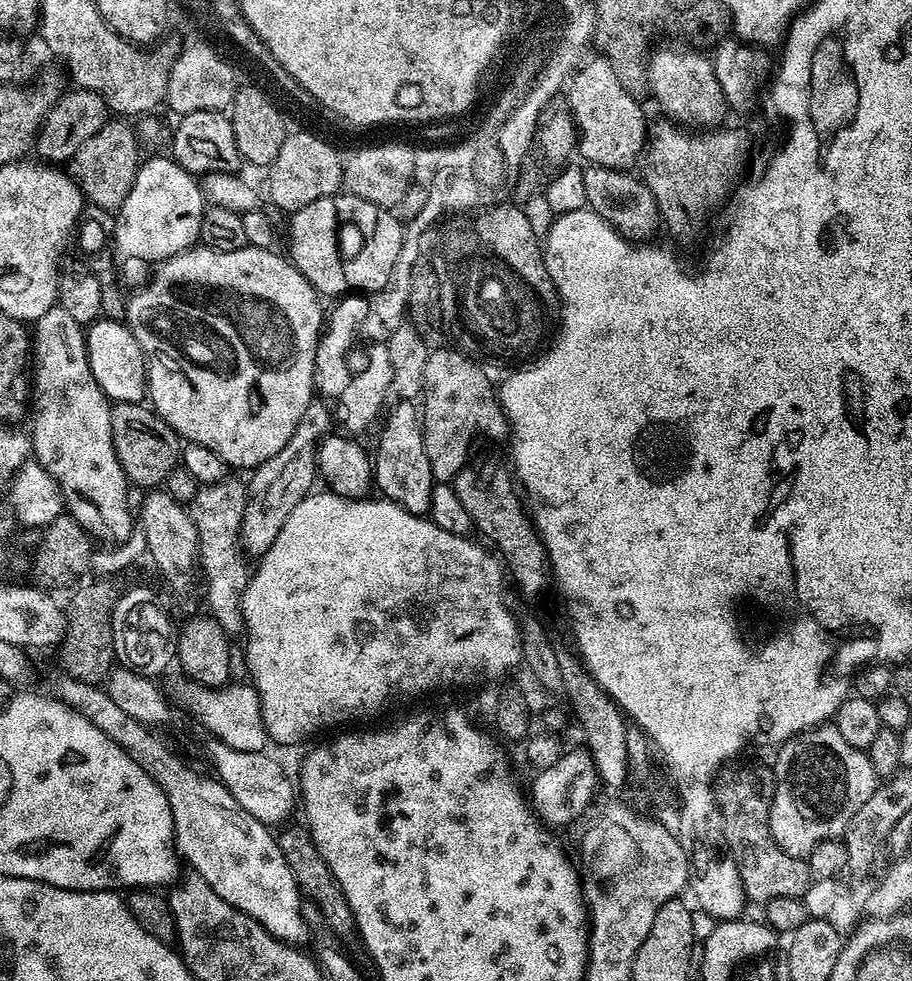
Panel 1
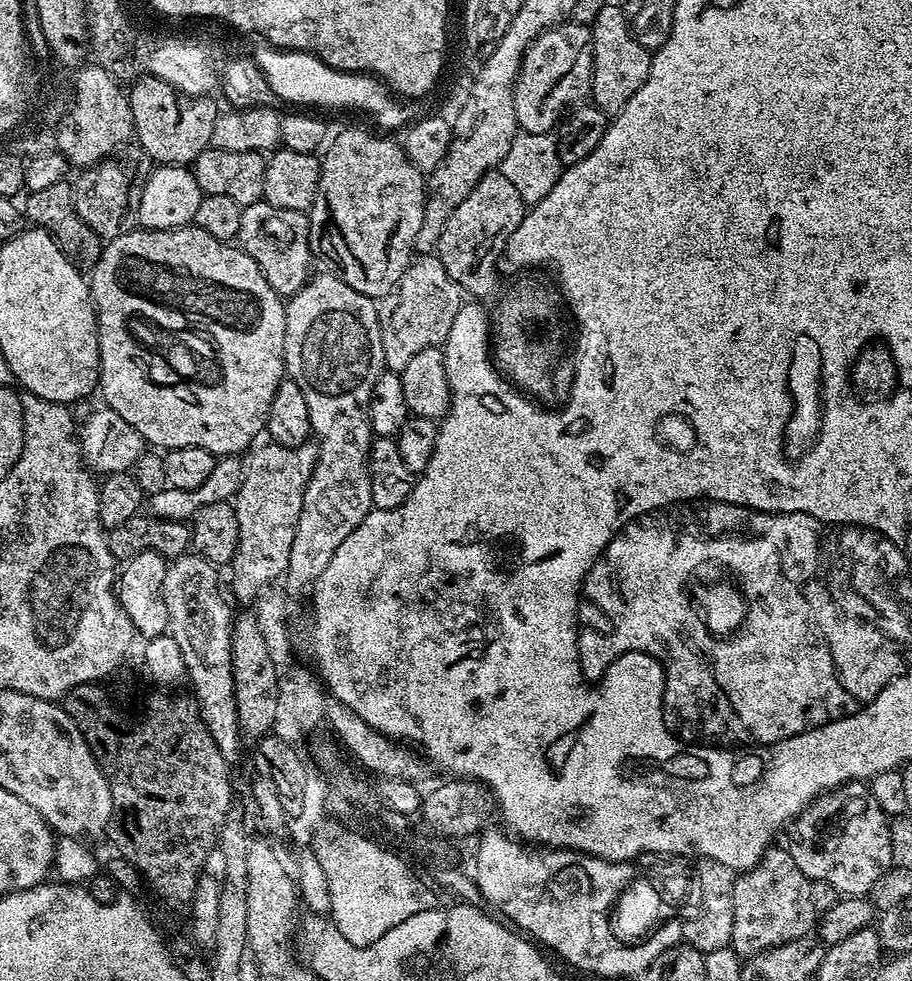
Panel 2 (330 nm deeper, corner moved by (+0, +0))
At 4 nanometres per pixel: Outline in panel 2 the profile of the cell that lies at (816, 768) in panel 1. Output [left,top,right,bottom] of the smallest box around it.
[790,782,891,898]

